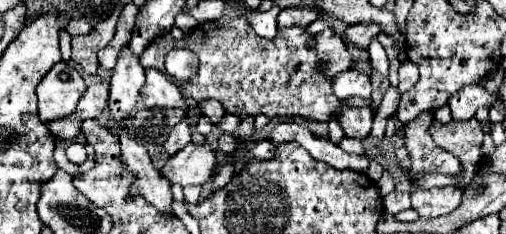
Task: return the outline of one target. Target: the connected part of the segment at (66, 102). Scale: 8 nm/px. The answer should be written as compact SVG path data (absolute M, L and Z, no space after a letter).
M57 63L37 85L39 97L39 117L43 123L69 117L81 95L85 93L85 83L75 65Z

